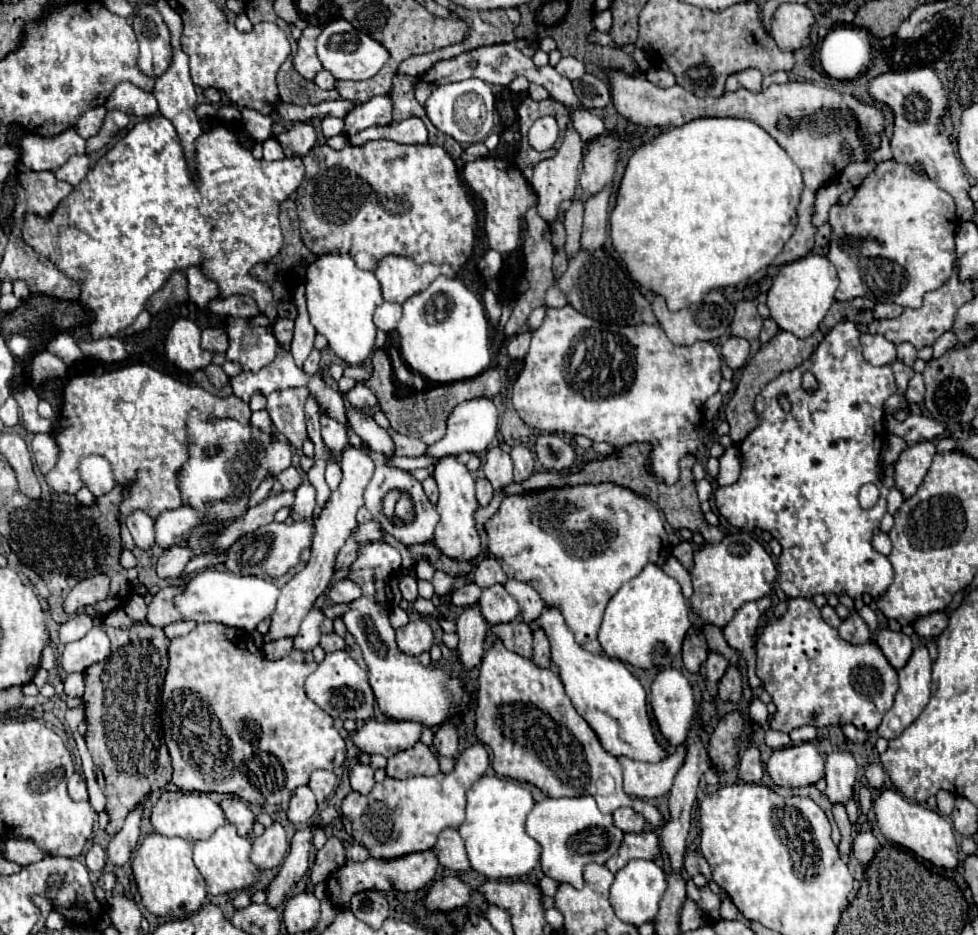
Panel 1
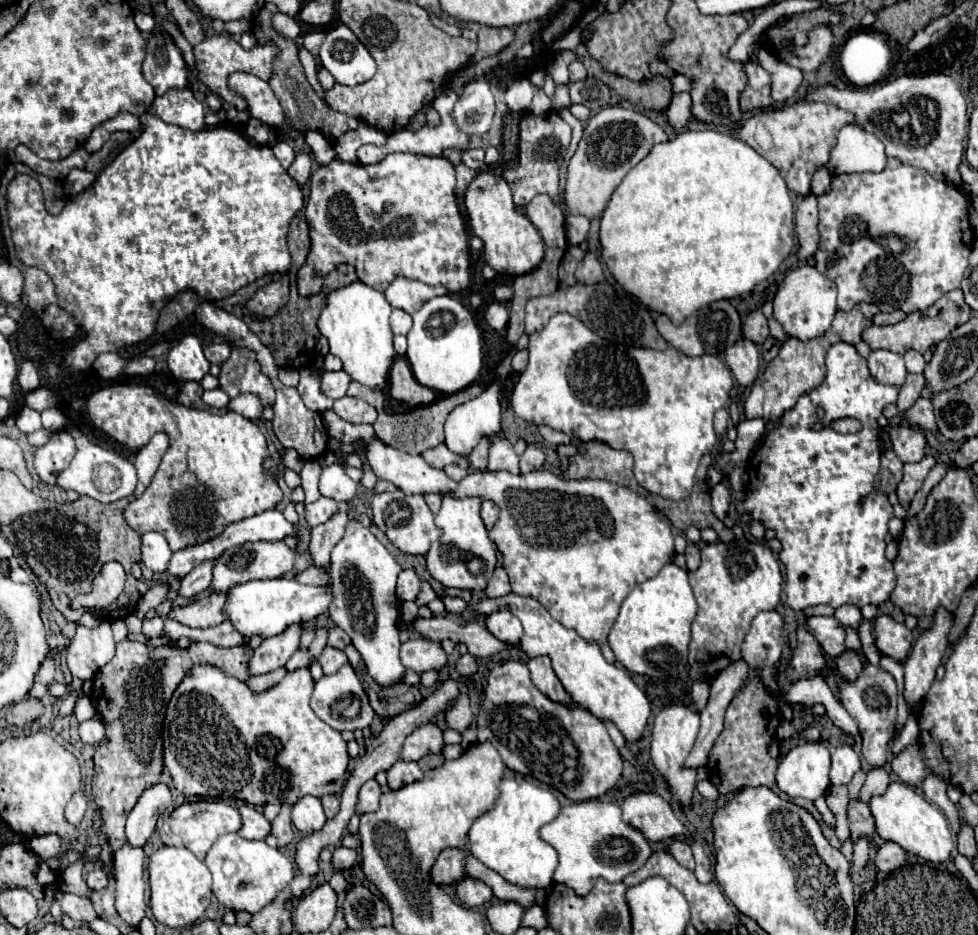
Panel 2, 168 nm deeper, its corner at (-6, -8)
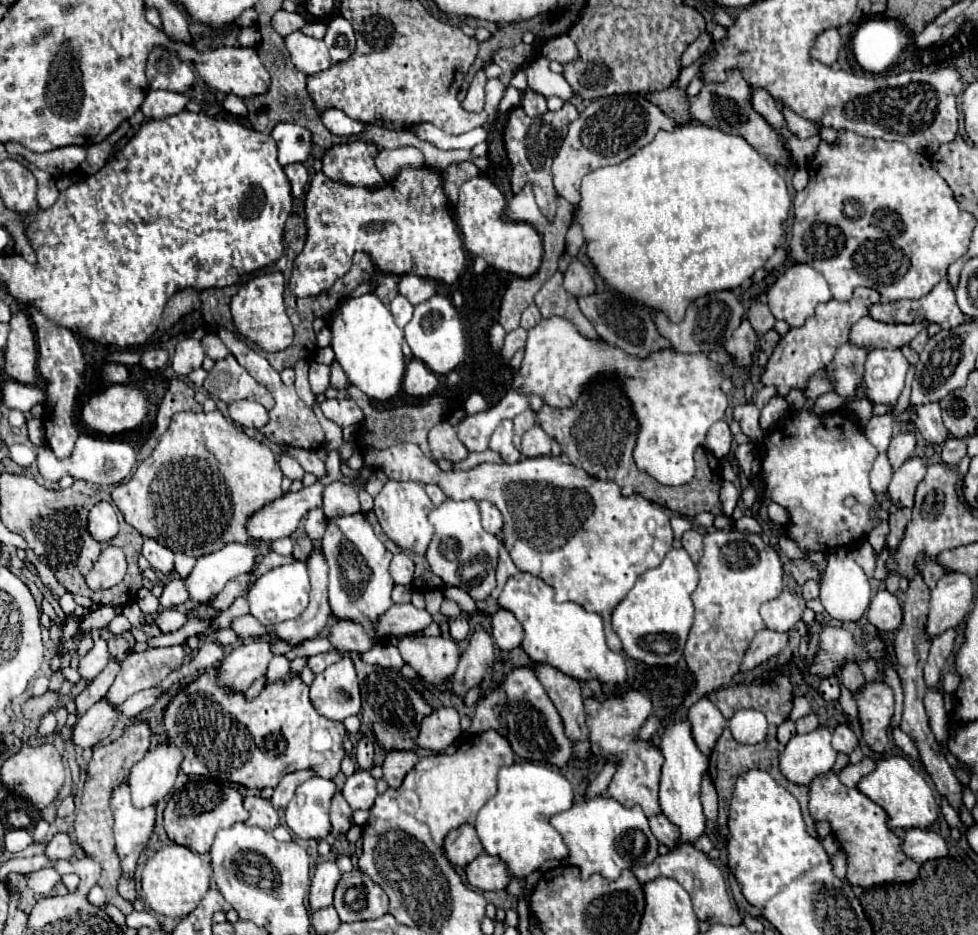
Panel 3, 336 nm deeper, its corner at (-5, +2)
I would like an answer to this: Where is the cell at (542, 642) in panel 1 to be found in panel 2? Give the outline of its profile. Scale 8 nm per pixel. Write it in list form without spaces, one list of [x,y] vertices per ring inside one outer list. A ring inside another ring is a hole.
[[[534,657],[534,659],[530,659],[528,661],[528,669],[530,669],[534,685],[548,699],[552,699],[556,703],[562,703],[562,705],[572,705],[572,699],[566,693],[566,689],[562,687],[562,683],[558,681],[558,677],[556,677],[556,673],[554,673],[548,657]]]

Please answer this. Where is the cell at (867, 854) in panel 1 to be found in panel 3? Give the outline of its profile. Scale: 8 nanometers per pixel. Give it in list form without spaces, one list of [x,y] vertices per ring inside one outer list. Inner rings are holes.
[[[909,829],[901,841],[901,851],[915,863],[939,859],[947,855],[947,843],[941,835],[929,829]]]

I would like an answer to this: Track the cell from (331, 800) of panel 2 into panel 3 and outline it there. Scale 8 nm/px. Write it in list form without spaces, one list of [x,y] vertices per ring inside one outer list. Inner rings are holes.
[[[337,791],[331,799],[331,825],[333,825],[333,833],[347,833],[349,827],[351,827],[351,807],[349,803],[345,801],[343,793]]]

